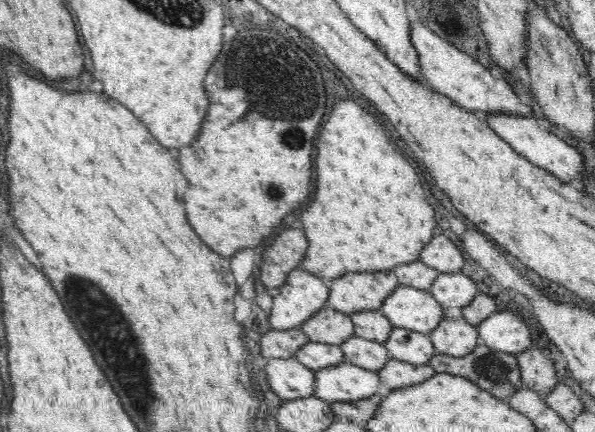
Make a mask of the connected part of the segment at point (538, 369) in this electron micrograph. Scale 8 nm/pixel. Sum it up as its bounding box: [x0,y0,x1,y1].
[516,349,559,397]

